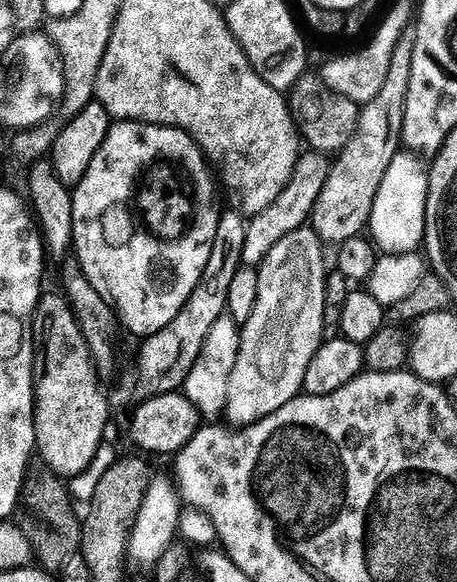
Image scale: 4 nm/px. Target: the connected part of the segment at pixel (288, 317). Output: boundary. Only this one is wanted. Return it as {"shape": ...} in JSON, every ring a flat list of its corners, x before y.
{"shape":[[303,226,284,236,260,264,259,296,249,320,241,327,241,346,236,364,228,380,224,418,227,425,241,430,290,402,304,388,308,366,326,336,325,304,328,293,328,269,324,260,324,244,310,226]]}

